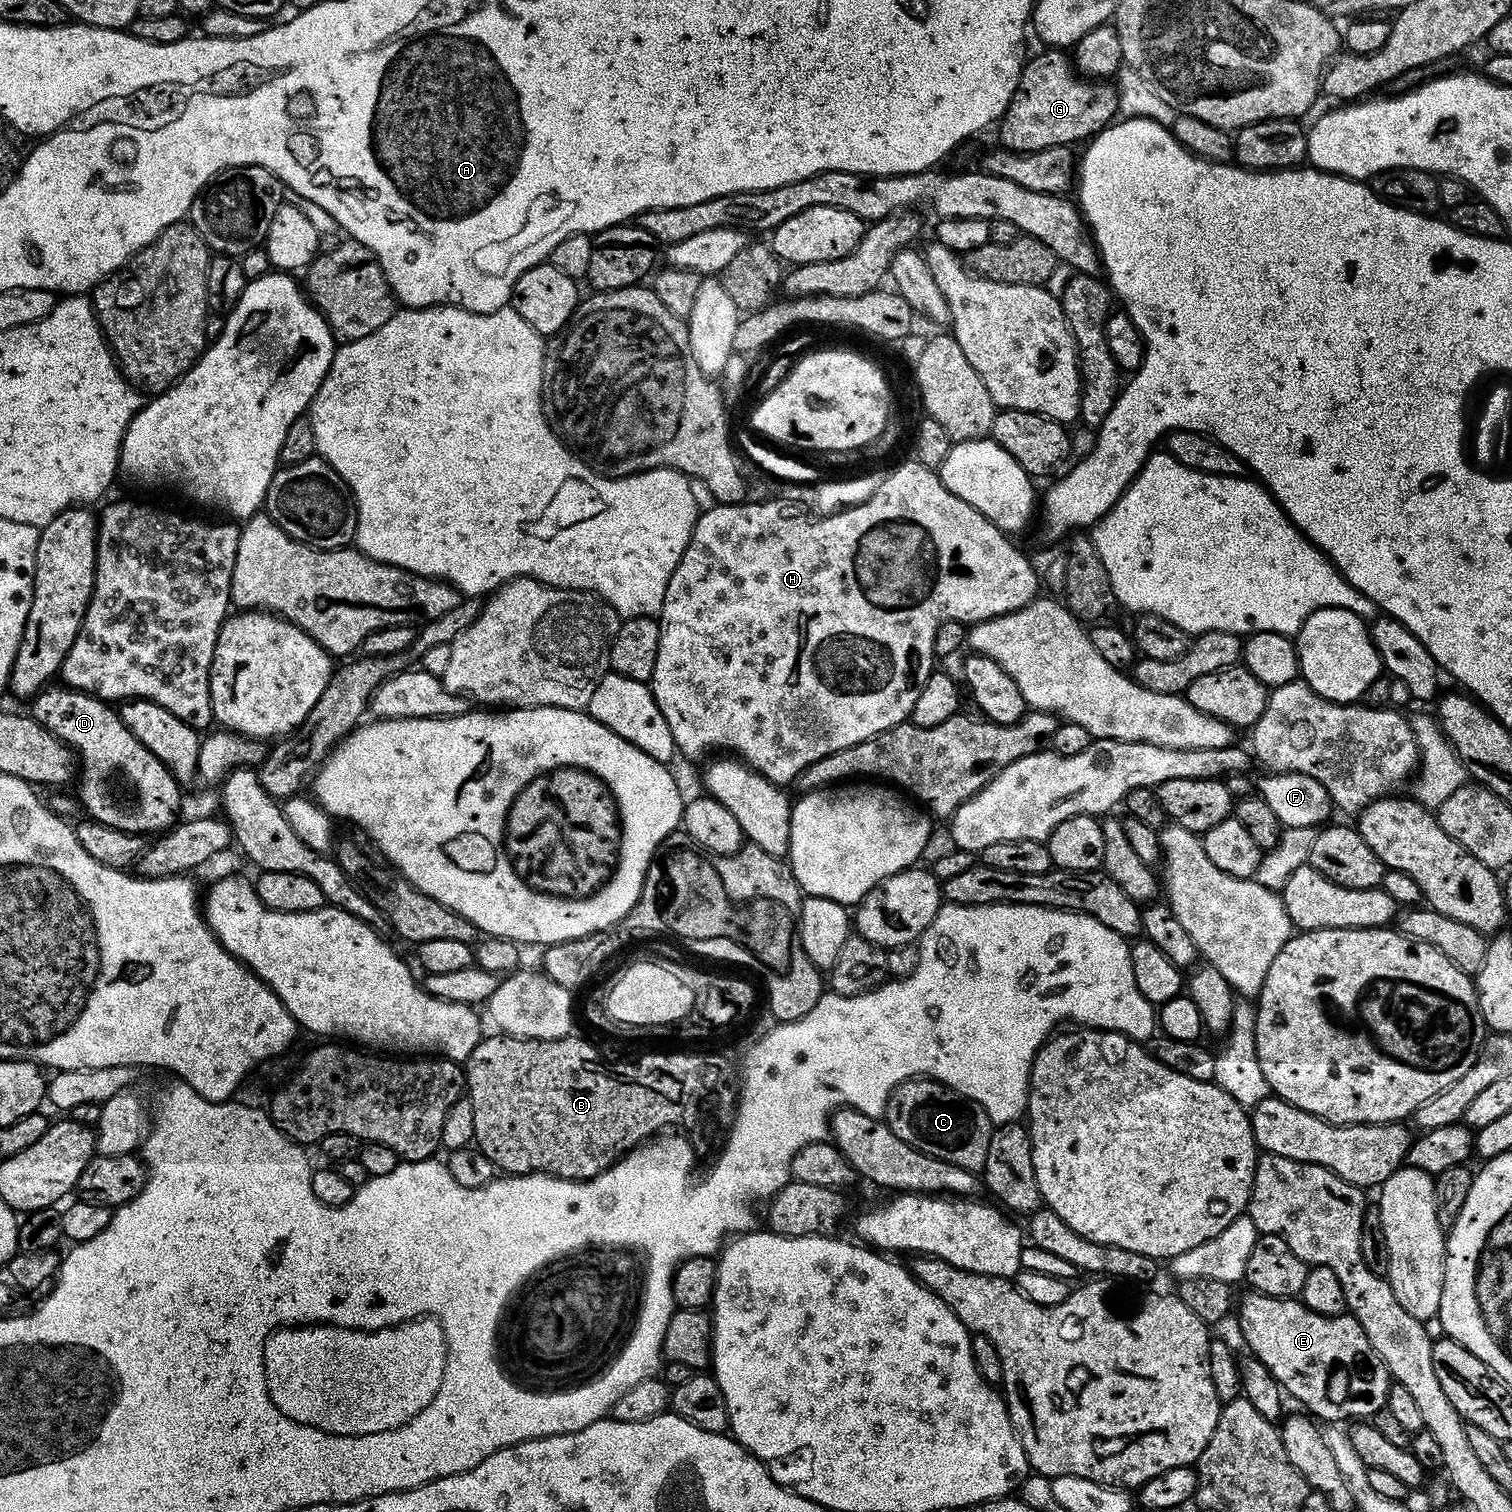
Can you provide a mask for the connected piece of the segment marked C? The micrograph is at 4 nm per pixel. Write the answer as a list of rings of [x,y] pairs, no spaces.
[[[905,1080],[888,1095],[883,1119],[890,1130],[894,1130],[902,1142],[914,1146],[914,1150],[942,1158],[942,1162],[954,1162],[954,1166],[962,1166],[962,1170],[983,1173],[994,1125],[984,1107],[969,1096],[954,1094],[952,1089],[935,1080]]]

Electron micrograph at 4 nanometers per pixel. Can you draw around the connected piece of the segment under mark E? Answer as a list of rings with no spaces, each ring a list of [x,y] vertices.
[[[1251,1290],[1245,1293],[1241,1300],[1239,1297],[1238,1312],[1240,1308],[1240,1332],[1248,1343],[1247,1351],[1266,1366],[1281,1389],[1304,1407],[1301,1409],[1307,1410],[1320,1422],[1348,1419],[1356,1422],[1361,1418],[1372,1418],[1379,1408],[1381,1411],[1387,1405],[1388,1368],[1374,1346],[1370,1346],[1370,1338],[1366,1338],[1366,1330],[1355,1316],[1323,1316],[1307,1308],[1299,1298],[1267,1296],[1264,1292]]]

